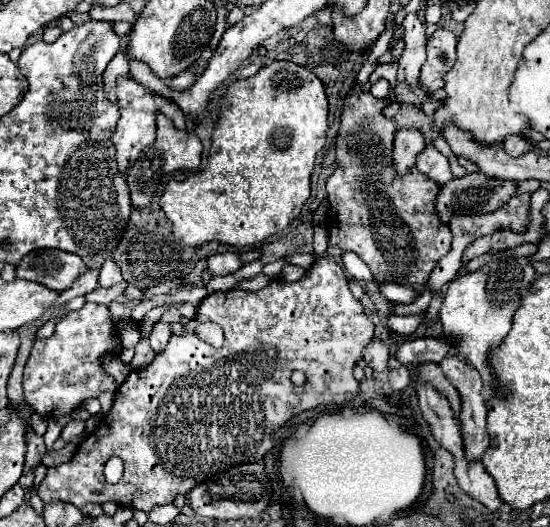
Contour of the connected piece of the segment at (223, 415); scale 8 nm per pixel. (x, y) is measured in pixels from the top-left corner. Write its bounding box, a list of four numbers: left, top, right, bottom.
[39,257,373,511]

